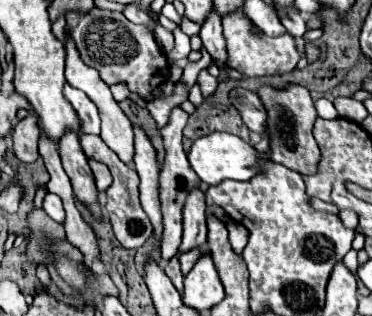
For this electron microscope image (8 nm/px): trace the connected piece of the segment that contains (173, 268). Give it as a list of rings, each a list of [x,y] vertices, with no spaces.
[[[178,258],[168,260],[168,262],[164,264],[164,272],[166,272],[166,274],[168,274],[168,278],[172,280],[174,288],[176,288],[176,290],[182,294],[184,289],[184,276],[182,276],[182,272],[180,272],[180,262],[178,262]]]

